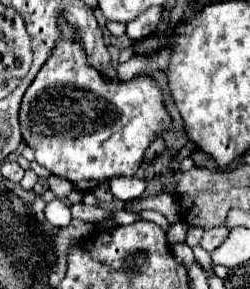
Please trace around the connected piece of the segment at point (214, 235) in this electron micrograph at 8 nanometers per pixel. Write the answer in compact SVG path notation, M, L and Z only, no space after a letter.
M219 225L219 227L213 227L213 229L207 229L205 231L205 235L203 235L203 239L201 239L201 247L205 249L205 251L213 251L213 249L217 249L225 239L227 239L227 235L229 235L229 229L225 227L225 225Z

